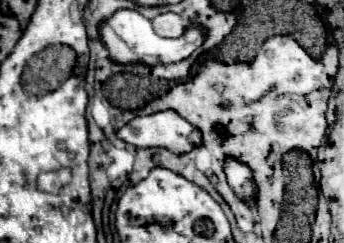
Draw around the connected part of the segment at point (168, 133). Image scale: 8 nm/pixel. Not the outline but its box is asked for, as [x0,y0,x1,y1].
[118,110,199,152]

